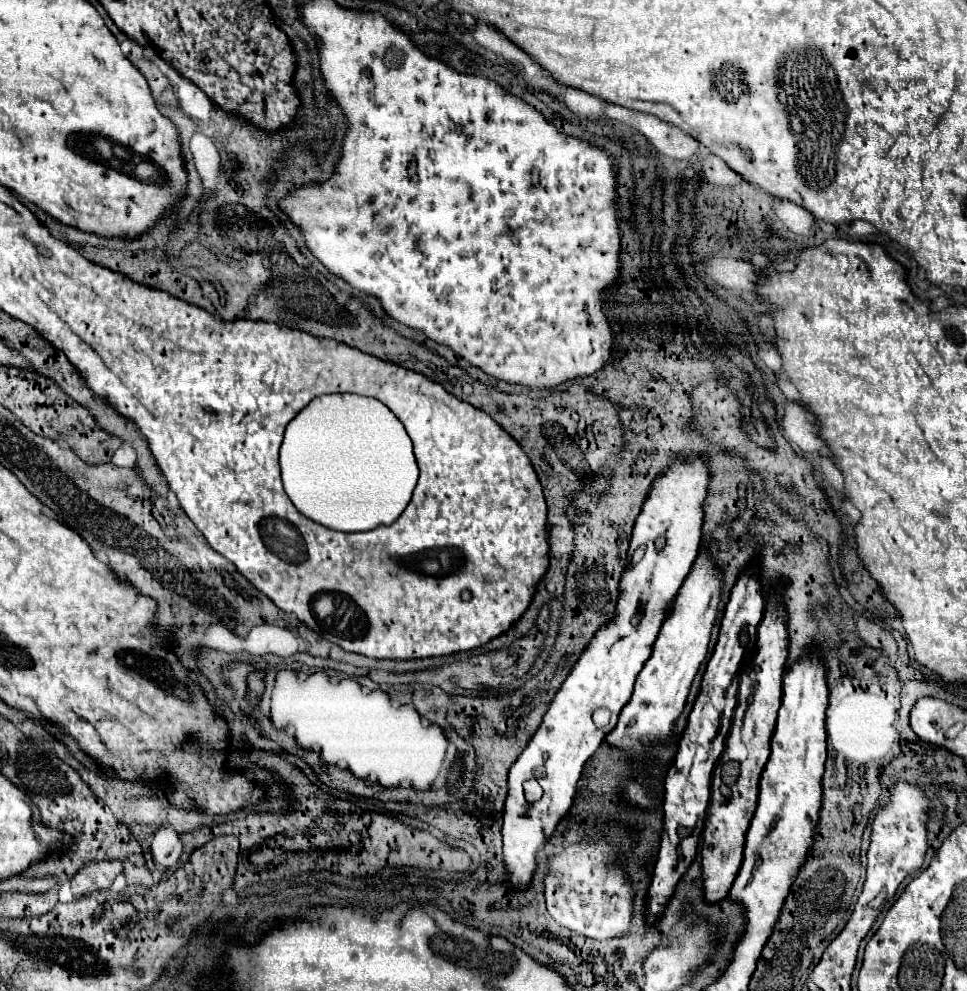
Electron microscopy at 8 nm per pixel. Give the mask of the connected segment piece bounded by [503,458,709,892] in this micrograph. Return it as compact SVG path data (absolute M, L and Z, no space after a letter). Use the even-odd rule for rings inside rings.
M705 458L687 462L675 460L669 470L665 470L665 474L653 482L647 502L643 504L633 528L629 564L623 574L621 598L617 604L617 618L601 628L601 632L597 632L597 636L589 642L569 678L553 698L541 726L509 770L509 796L503 810L503 860L507 870L507 892L525 892L531 888L531 880L537 870L537 852L553 836L559 820L567 818L577 794L577 780L583 764L601 746L605 734L615 728L621 708L631 698L637 672L651 656L651 646L657 638L661 622L665 620L677 590L697 558L703 522L701 506L707 494L707 482L709 472ZM599 708L605 708L611 714L609 722L603 726L593 720L593 714ZM531 778L535 778L545 792L537 802L527 802L523 794L523 782Z

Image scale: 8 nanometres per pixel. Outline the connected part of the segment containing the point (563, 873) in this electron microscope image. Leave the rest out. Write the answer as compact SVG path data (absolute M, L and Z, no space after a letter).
M609 826L601 842L581 842L551 858L545 878L545 900L547 912L557 924L595 940L607 940L627 932L633 912L633 890L617 866L617 856L625 854L631 842L623 828Z

